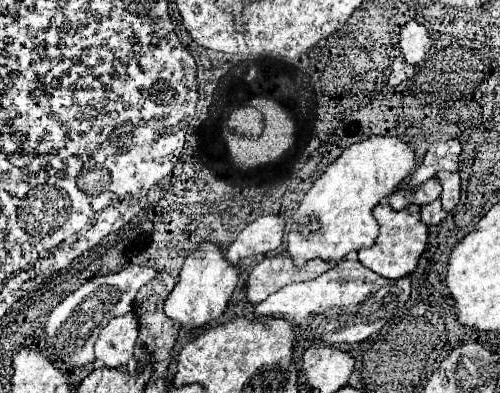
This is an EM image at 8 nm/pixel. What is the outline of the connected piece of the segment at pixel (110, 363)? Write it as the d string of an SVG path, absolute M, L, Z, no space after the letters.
M133 312L111 320L95 342L95 360L107 368L125 368L133 356L139 321Z

